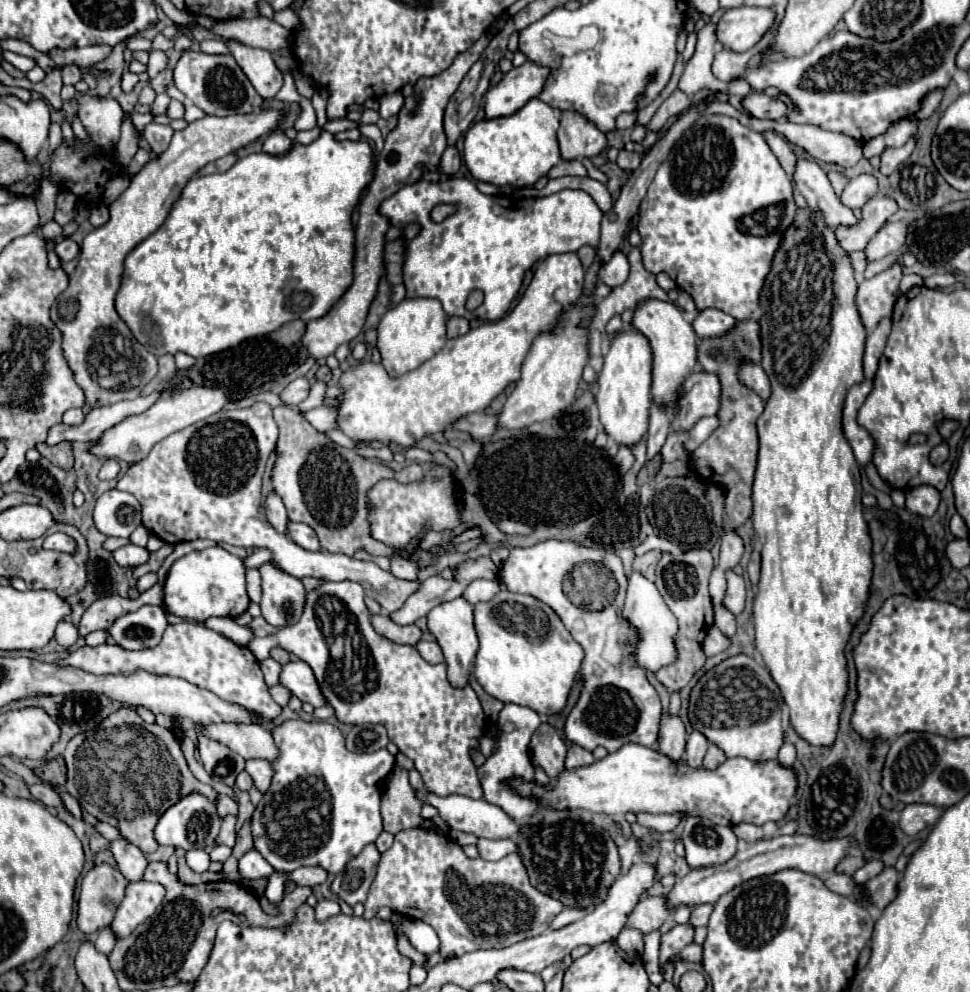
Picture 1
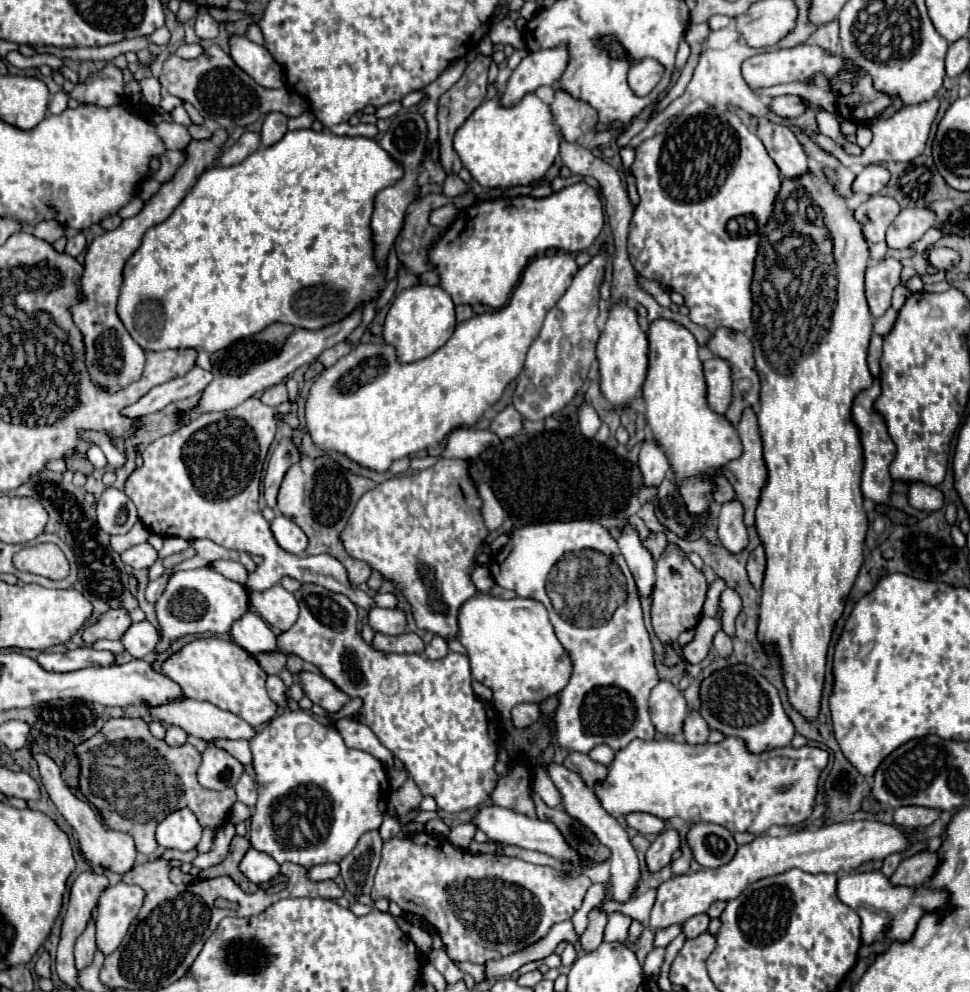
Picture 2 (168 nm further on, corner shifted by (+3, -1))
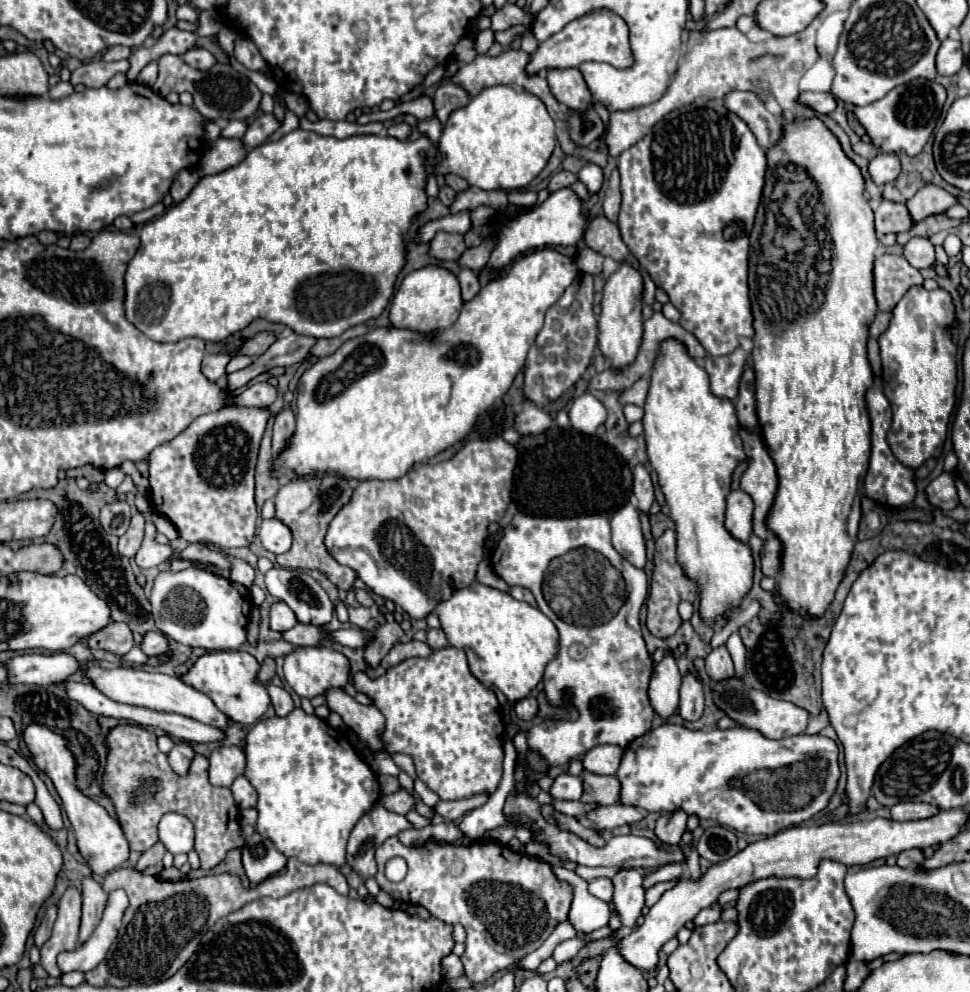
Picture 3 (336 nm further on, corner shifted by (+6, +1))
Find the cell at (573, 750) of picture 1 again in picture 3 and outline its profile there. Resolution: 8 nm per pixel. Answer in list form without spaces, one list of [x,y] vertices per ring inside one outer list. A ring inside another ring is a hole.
[[[590,771],[582,773],[584,779],[584,795],[582,803],[598,803],[598,805],[614,805],[618,803],[618,779],[606,775],[594,775]]]

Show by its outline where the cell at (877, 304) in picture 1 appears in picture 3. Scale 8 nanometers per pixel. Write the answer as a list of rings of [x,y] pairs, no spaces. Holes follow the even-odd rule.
[[[880,255],[874,263],[874,291],[876,291],[876,301],[878,301],[878,311],[892,311],[896,303],[904,297],[904,293],[914,287],[922,285],[922,275],[918,269],[914,269],[904,257],[900,255]]]

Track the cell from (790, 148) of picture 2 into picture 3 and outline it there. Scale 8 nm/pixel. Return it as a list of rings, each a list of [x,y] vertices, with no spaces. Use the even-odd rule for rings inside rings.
[[[730,91],[722,97],[728,111],[736,113],[756,135],[758,143],[768,149],[778,143],[782,133],[780,121],[764,107],[764,103],[750,91]]]

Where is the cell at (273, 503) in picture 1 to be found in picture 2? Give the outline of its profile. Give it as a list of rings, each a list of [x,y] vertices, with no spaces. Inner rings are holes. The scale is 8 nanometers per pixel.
[[[283,439],[277,445],[275,453],[271,455],[267,471],[265,471],[265,479],[263,479],[263,495],[271,509],[277,507],[277,491],[279,491],[285,471],[297,461],[299,461],[299,451],[295,449],[295,445],[289,439]]]

